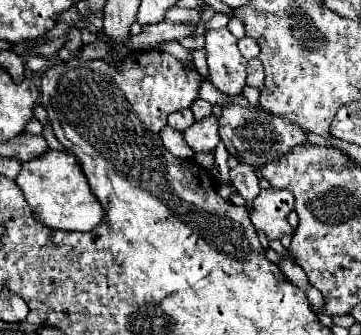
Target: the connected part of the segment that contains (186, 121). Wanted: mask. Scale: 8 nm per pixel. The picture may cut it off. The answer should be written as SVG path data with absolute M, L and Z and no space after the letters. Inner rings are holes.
M182 109L182 111L174 111L168 117L168 125L174 127L176 131L184 131L186 127L190 127L194 123L194 115L190 109Z

